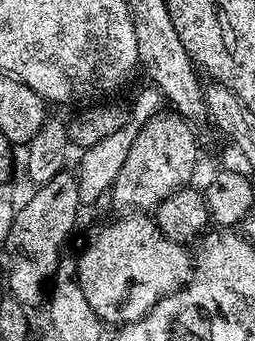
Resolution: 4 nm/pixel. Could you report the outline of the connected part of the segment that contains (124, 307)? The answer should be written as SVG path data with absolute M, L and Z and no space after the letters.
M130 211L119 221L102 225L90 237L76 260L76 280L84 299L102 322L129 325L149 313L159 299L181 289L192 276L192 257L166 237L153 216Z

